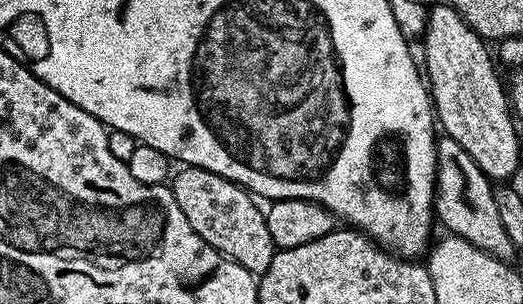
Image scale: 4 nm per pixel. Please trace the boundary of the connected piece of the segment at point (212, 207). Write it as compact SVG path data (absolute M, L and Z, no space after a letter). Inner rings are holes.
M182 165L181 171L171 178L171 189L175 196L175 204L187 216L187 224L195 228L195 232L207 244L211 244L222 256L238 262L260 276L271 264L275 247L271 240L271 232L267 232L265 210L257 207L258 199L243 186L236 186L231 180L219 176L215 172L207 172L198 166Z

